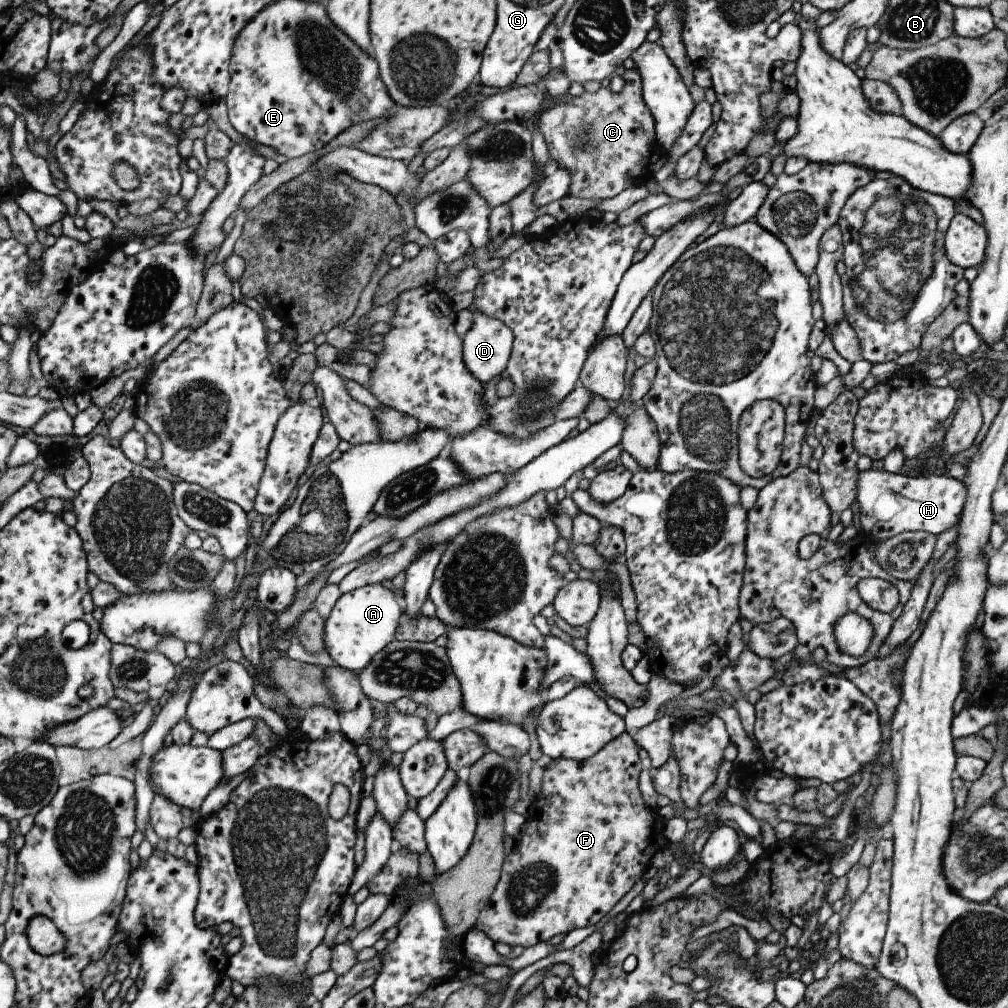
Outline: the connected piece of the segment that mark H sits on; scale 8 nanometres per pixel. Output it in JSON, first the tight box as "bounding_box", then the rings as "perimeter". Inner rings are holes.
{"bounding_box":[856,467,967,541],"perimeter":[[[871,467],[859,471],[856,486],[860,531],[874,541],[884,541],[906,531],[924,531],[938,536],[957,526],[967,499],[964,481],[946,475],[904,475]]]}

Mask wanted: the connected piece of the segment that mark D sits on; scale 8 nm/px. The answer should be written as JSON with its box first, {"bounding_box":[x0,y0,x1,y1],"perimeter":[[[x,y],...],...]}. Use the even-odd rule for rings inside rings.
{"bounding_box":[461,304,514,385],"perimeter":[[[473,304],[468,308],[472,313],[472,326],[461,338],[463,344],[463,359],[466,368],[483,385],[499,376],[507,367],[513,347],[514,335],[501,320],[481,313]]]}

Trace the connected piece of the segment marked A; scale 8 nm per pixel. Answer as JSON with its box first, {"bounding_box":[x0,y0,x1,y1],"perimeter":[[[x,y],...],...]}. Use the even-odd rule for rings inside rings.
{"bounding_box":[324,583,404,672],"perimeter":[[[374,583],[343,594],[336,601],[328,618],[325,618],[324,650],[338,667],[359,672],[370,664],[376,653],[394,640],[393,636],[404,612],[403,602],[395,595],[380,583]]]}

